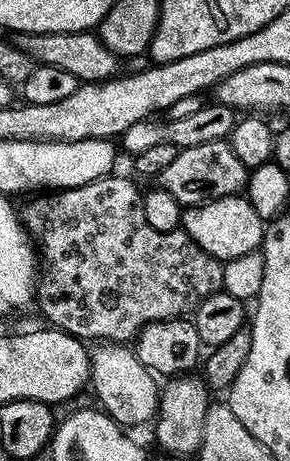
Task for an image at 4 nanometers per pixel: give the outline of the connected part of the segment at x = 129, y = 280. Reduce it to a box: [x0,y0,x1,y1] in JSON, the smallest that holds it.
[20,175,223,343]

